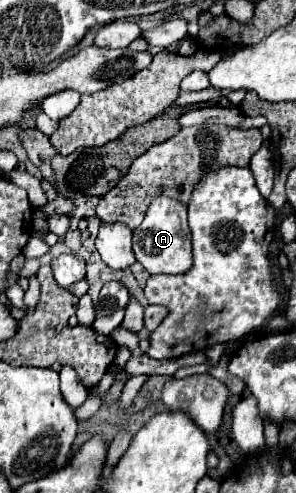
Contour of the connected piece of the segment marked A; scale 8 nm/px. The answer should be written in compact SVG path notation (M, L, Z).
M156 199L142 225L134 229L134 255L150 273L186 273L192 267L192 243L186 219L186 205L174 199Z

